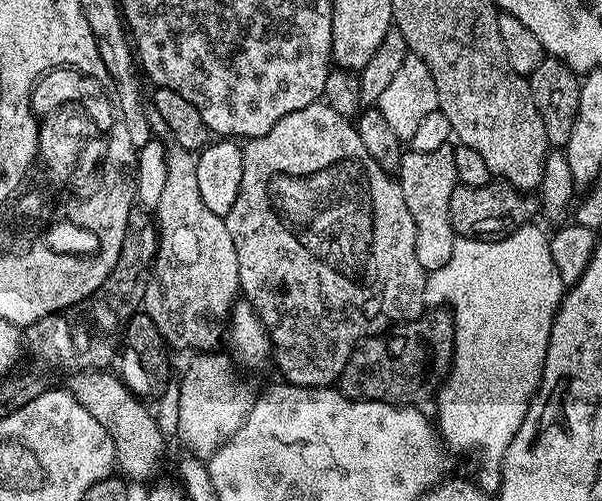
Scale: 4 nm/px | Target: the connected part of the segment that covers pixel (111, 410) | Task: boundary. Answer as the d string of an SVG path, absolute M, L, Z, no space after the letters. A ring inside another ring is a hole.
M106 369L72 373L67 380L66 389L71 391L77 404L81 404L89 412L89 416L93 416L97 424L101 424L101 428L109 432L115 449L118 473L128 479L135 478L131 480L139 484L146 483L146 478L154 479L159 457L163 454L163 434L159 431L158 420L143 407L146 405L132 394L128 386L124 386L122 378Z

